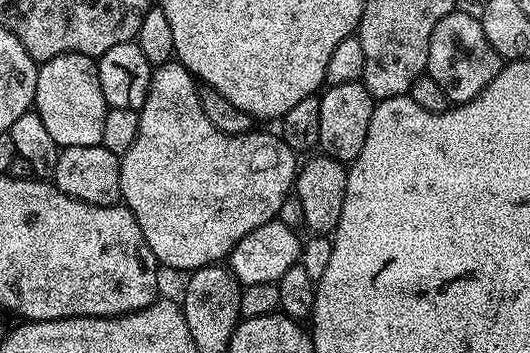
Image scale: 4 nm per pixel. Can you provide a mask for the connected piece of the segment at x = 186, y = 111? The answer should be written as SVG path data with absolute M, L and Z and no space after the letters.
M176 60L164 62L162 66L154 69L147 92L147 100L139 112L139 136L135 136L135 144L131 144L131 148L121 158L121 202L135 216L135 220L139 224L139 232L143 232L143 240L147 240L147 248L151 248L151 252L162 267L170 266L173 270L192 272L204 266L220 263L222 260L228 259L235 244L239 244L239 240L243 240L243 236L247 236L247 232L274 221L278 217L284 198L289 196L294 189L299 169L299 158L291 148L287 148L285 141L276 133L257 133L228 134L227 132L219 132L219 128L215 128L215 124L211 124L211 120L207 120L207 115L203 112L197 79L182 62Z

